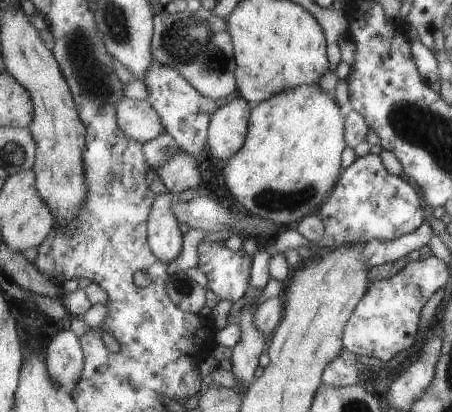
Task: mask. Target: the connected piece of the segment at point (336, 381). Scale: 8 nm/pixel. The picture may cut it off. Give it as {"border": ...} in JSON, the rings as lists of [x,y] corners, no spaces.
{"border":[[[343,349],[322,373],[321,380],[326,386],[344,387],[359,382],[361,370],[357,356]]]}

